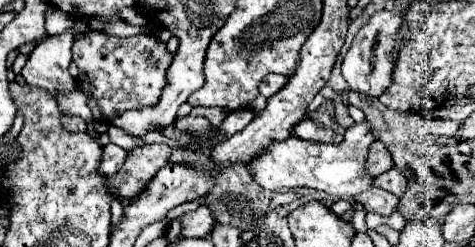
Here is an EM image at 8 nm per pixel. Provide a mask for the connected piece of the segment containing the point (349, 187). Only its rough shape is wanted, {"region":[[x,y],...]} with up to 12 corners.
{"region":[[366,123],[340,145],[290,135],[250,161],[268,191],[354,199],[374,187]]}

